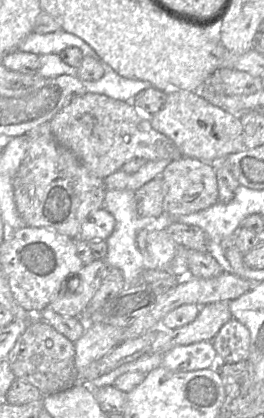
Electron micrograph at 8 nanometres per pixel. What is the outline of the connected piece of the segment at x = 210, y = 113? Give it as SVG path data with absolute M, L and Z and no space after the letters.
M167 91L163 107L150 117L150 124L153 130L172 140L182 156L186 158L216 165L230 154L245 151L239 115L230 114L212 105L196 92Z

